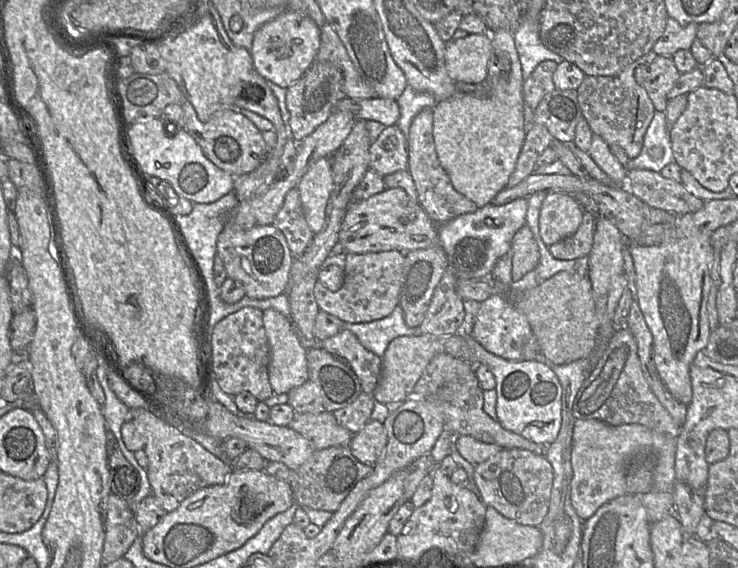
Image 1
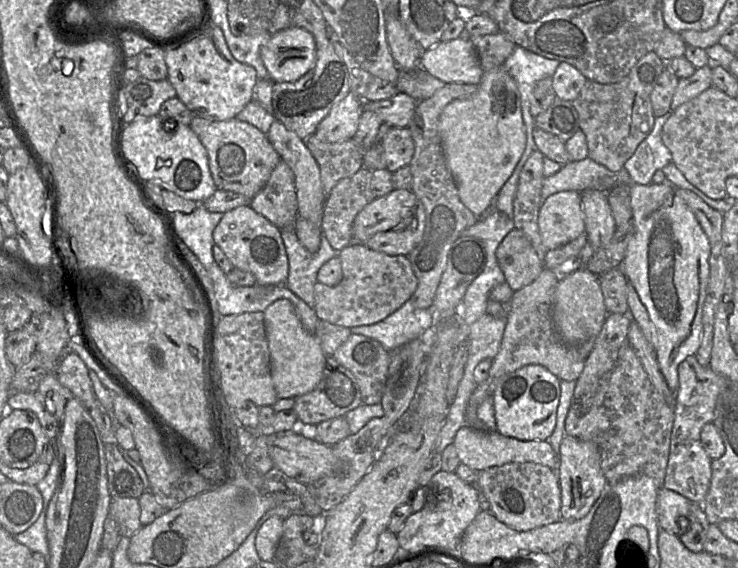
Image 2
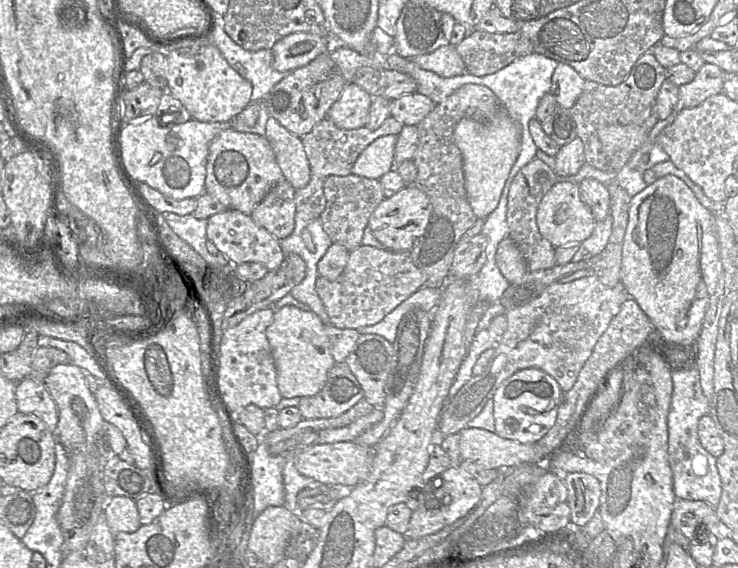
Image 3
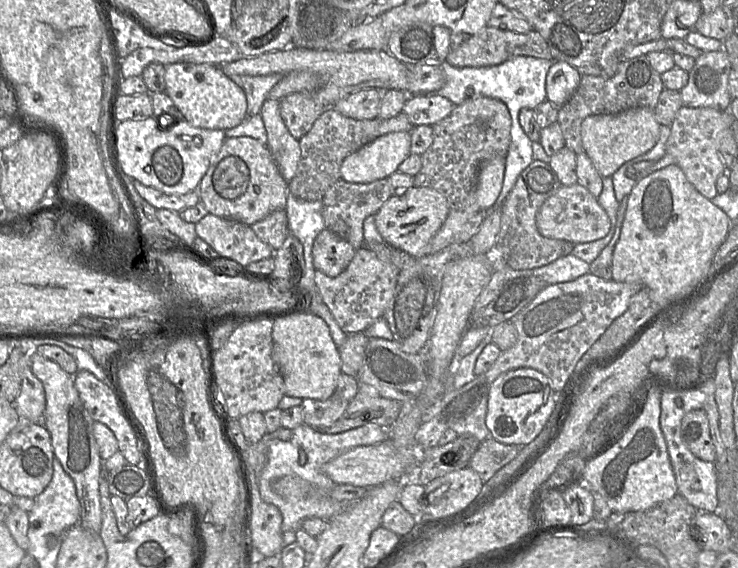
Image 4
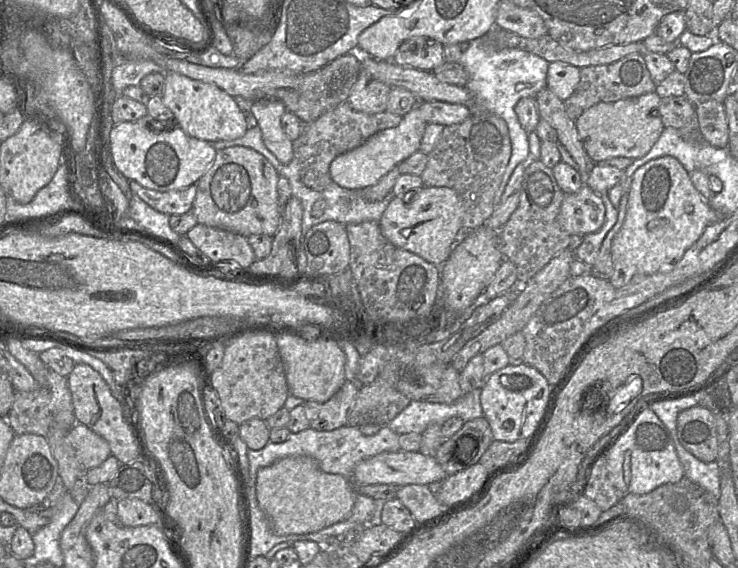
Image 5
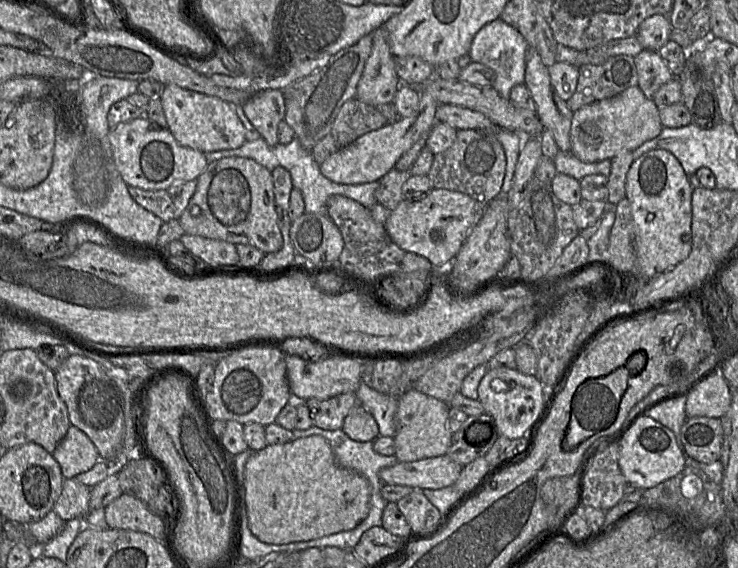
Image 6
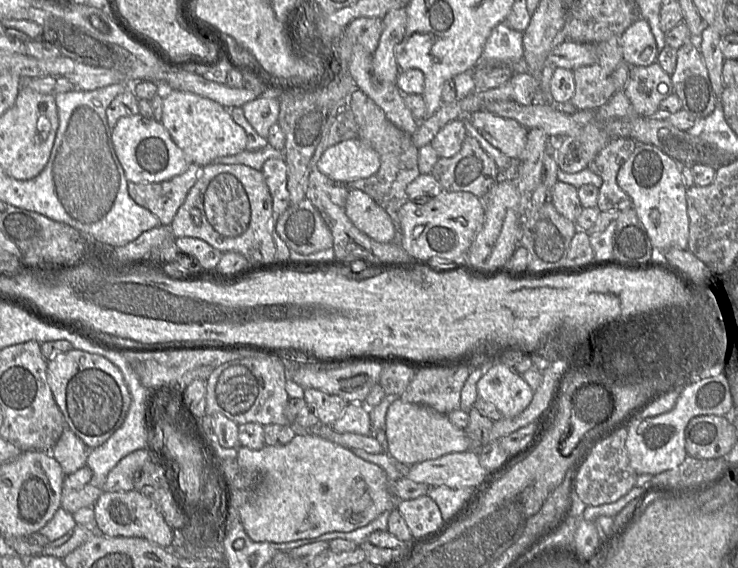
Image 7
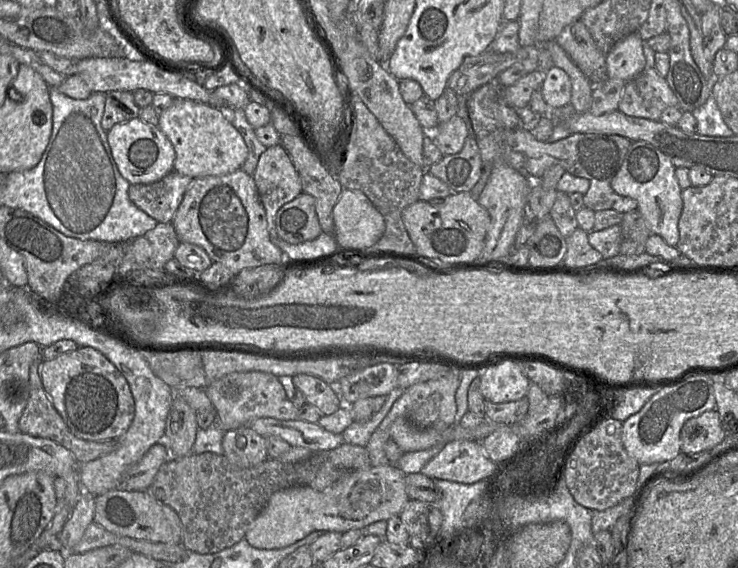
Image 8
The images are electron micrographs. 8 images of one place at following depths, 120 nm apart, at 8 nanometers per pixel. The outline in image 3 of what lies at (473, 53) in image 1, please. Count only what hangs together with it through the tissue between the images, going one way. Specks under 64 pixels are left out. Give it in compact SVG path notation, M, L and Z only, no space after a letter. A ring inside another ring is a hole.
M450 43L441 46L435 51L409 58L414 60L424 70L434 72L440 77L450 78L467 72L465 63Z

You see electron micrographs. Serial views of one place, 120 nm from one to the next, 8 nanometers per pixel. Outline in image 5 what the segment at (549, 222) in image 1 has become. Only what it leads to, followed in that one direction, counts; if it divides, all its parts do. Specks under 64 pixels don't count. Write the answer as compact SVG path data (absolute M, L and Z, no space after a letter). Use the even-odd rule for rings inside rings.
M584 183L577 192L564 195L558 223L570 235L591 234L604 224L605 212L601 196Z

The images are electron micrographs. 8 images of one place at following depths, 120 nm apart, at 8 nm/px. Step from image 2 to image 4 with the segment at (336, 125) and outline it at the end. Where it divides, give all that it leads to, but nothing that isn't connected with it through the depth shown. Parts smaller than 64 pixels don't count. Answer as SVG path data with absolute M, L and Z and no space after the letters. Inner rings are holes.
M377 88L361 89L337 101L333 108L353 119L374 119L378 117L382 93Z

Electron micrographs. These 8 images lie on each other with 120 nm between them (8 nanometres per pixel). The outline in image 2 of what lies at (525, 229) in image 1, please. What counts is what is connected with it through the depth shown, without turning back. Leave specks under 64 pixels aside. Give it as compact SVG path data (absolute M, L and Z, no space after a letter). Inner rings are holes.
M517 228L503 238L496 250L496 258L506 282L513 291L533 282L544 269L544 263L538 257L531 241Z

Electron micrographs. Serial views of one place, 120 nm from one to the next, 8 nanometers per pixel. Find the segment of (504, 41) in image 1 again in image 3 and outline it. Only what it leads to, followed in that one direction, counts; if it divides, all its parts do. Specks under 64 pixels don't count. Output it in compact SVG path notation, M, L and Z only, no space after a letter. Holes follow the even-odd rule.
M505 111L489 122L461 119L454 130L454 140L463 157L468 202L479 219L485 219L498 206L509 173L521 147L521 126Z

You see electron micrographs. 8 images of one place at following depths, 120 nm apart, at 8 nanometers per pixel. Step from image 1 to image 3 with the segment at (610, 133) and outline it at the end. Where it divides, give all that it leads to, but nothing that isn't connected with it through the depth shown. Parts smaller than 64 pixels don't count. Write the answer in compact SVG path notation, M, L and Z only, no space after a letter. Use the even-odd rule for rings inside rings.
M652 51L644 53L633 65L626 79L617 86L606 86L585 80L582 92L570 109L576 124L577 137L584 146L585 163L601 170L615 171L612 154L606 153L598 137L598 130L610 125L636 124L651 131L659 121L656 113L656 98L665 81L666 69L657 61Z

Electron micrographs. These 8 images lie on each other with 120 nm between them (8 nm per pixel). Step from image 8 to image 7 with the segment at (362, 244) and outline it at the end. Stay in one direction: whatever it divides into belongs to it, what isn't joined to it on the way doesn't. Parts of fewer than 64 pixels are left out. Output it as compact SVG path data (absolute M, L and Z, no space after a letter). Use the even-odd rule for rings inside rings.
M350 189L345 212L354 226L373 240L380 243L393 240L395 230L389 214L367 193Z

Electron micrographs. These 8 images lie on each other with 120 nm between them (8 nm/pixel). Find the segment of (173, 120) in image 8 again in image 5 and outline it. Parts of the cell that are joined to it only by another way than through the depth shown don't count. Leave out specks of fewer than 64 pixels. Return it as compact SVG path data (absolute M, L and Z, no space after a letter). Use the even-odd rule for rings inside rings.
M164 72L161 98L172 111L176 125L190 137L215 142L240 138L247 131L245 116L234 98L214 84L193 80L176 72Z

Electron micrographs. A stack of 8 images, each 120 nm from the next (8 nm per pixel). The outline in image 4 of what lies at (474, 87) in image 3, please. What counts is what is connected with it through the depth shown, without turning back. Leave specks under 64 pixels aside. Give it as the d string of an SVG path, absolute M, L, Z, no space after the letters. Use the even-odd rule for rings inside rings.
M470 95L462 104L456 105L445 119L432 125L433 143L421 154L422 167L414 177L415 187L432 188L445 196L449 212L448 216L429 243L429 255L438 253L452 244L468 244L477 234L487 216L477 202L476 189L480 166L487 160L508 154L511 144L511 116L504 102L481 95Z

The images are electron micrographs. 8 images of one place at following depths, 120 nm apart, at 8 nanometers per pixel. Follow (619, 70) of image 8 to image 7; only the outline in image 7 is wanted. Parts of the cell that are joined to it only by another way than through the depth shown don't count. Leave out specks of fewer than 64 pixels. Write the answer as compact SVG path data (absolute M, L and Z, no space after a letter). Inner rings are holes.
M643 18L618 37L618 45L623 62L629 66L648 66L656 61L659 53L649 23Z

